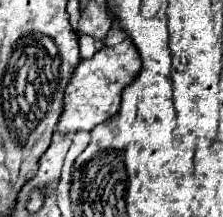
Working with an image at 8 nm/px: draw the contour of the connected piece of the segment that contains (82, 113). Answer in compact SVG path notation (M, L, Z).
M129 37L121 41L119 45L99 49L91 59L81 59L65 89L63 113L57 123L57 131L61 135L69 135L77 131L91 131L99 123L113 117L121 107L123 87L133 81L139 69L141 69L141 59Z

